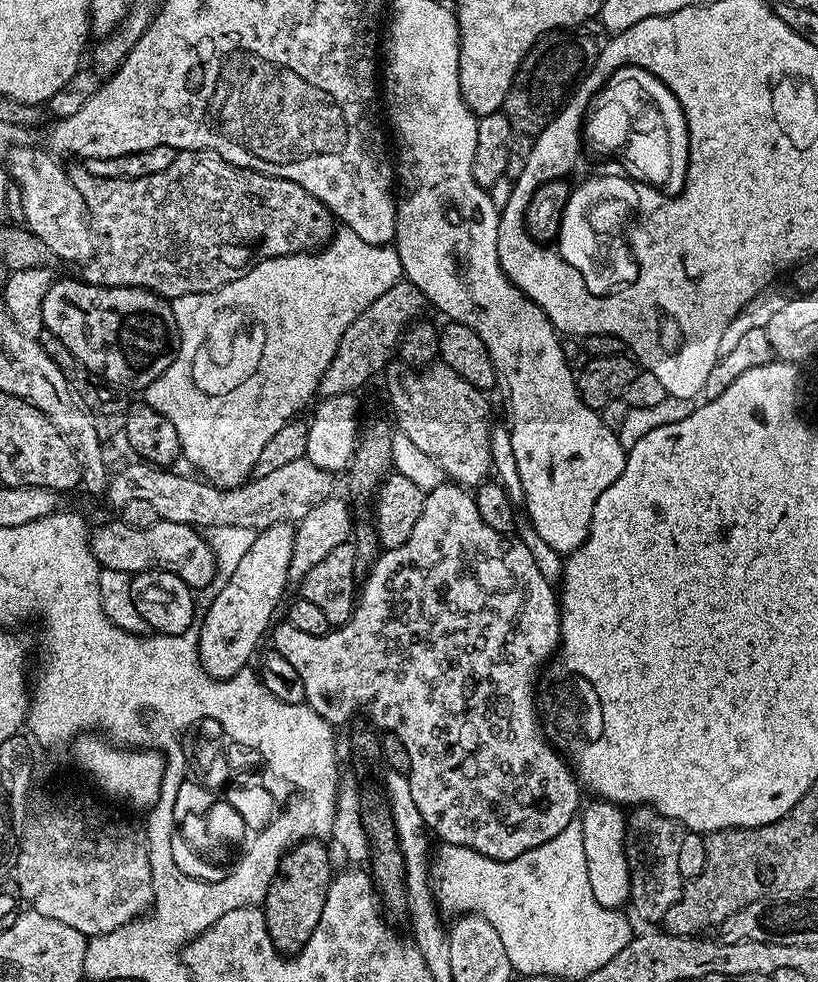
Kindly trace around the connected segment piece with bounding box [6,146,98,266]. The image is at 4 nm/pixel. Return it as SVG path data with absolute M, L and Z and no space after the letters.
M17 146L9 152L6 161L14 186L22 194L23 223L29 232L46 242L57 261L73 260L77 266L83 265L96 255L98 241L88 222L82 194L74 190L74 182L68 177L65 165L60 165L63 163L51 151L36 147Z

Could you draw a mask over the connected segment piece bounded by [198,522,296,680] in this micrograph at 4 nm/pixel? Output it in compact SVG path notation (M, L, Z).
M288 522L257 531L254 546L250 546L250 550L246 550L246 554L242 557L242 562L238 562L234 574L226 577L223 581L224 585L217 590L216 597L209 602L200 628L198 624L198 643L200 645L200 664L215 680L228 680L242 669L249 667L248 659L255 654L260 639L263 636L265 639L266 633L273 627L272 615L275 614L276 607L279 606L280 599L284 596L284 591L290 587L288 575L290 574L290 558L294 554L295 534L295 527Z

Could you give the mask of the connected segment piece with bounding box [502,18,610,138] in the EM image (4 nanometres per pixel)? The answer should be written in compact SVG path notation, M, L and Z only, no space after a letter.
M593 18L572 28L547 32L528 51L512 79L502 109L506 118L510 118L510 126L517 137L535 138L546 130L546 126L550 126L553 118L567 104L568 97L584 83L609 39L610 33L604 29L604 25L599 19Z

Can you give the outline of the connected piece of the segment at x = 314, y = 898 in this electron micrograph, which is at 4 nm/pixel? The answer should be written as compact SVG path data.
M323 839L304 840L288 851L278 866L276 876L266 890L262 905L266 918L266 930L279 952L295 954L314 934L318 918L326 906L326 894L334 875L332 856Z

